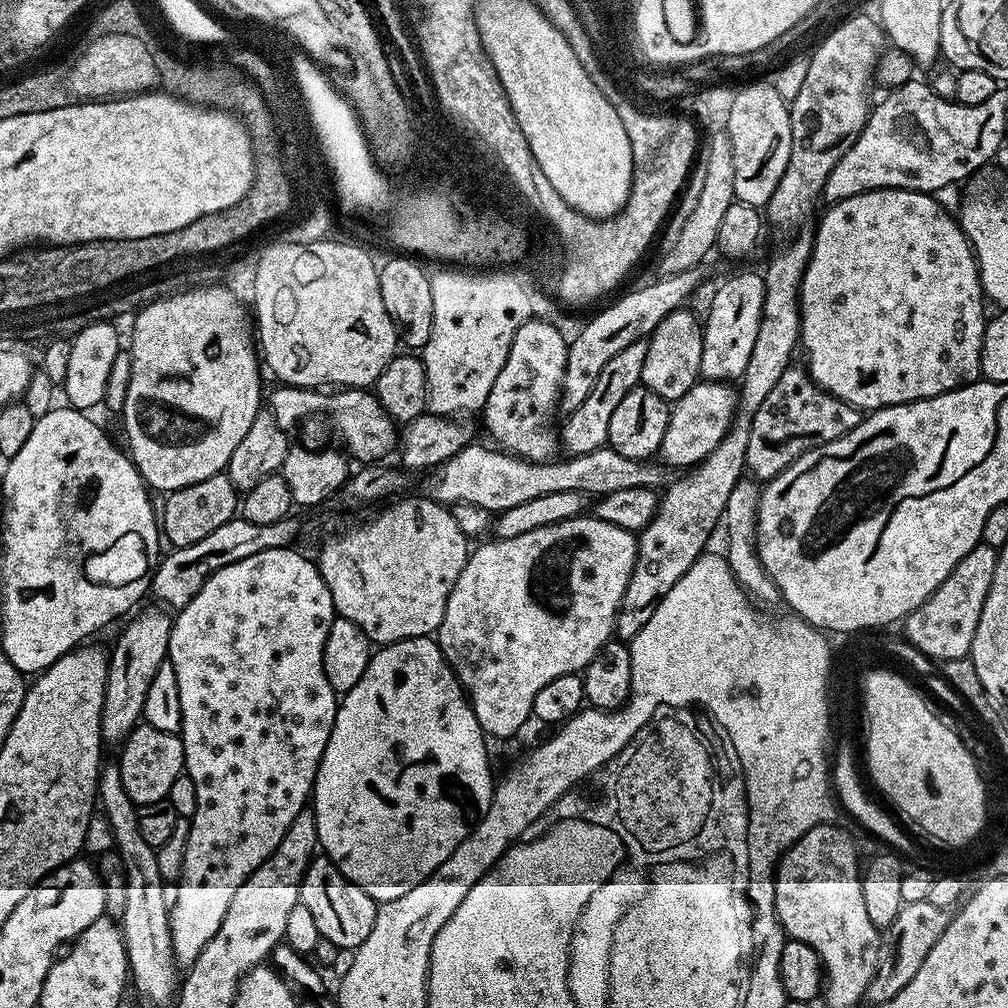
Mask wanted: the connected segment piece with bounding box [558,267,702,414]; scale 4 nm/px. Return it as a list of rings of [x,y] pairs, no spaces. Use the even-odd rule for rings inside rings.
[[[699,267],[691,268],[685,272],[674,272],[661,275],[661,280],[652,280],[633,292],[617,298],[613,304],[608,304],[597,316],[587,317],[584,320],[582,334],[568,346],[566,370],[564,371],[564,386],[560,394],[558,405],[561,413],[567,414],[578,410],[582,402],[586,402],[586,394],[594,390],[594,382],[598,382],[598,374],[602,374],[602,366],[614,358],[630,342],[642,340],[651,336],[652,331],[675,308],[685,307],[686,301],[702,279]]]

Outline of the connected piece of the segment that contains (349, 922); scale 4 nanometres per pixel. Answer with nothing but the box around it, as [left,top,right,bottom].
[300,854,377,948]

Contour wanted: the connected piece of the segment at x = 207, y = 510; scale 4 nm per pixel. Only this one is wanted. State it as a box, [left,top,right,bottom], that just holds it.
[158,472,238,548]

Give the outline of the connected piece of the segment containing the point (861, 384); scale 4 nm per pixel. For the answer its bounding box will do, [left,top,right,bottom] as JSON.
[800,188,986,413]

